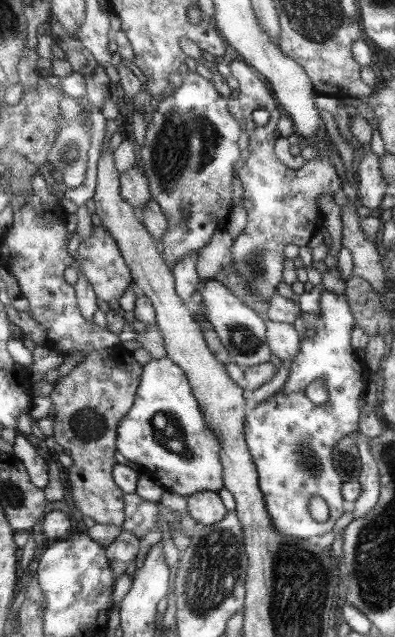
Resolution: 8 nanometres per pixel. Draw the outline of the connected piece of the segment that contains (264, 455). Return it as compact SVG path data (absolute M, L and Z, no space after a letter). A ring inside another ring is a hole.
M324 290L320 297L320 315L314 313L298 312L293 325L300 335L300 352L296 354L293 363L289 367L289 377L282 389L262 404L258 404L246 418L246 439L249 441L250 451L254 455L254 463L257 464L257 472L260 476L260 486L265 495L266 507L274 520L274 528L284 535L308 540L308 537L324 535L334 527L334 523L342 517L342 481L332 465L332 449L334 445L346 437L348 433L354 433L360 426L360 405L364 389L366 389L369 377L372 373L365 366L364 359L357 356L357 350L350 342L350 333L354 329L355 321L351 313L347 296L335 295ZM309 323L314 323L315 336L310 338L307 331ZM320 379L328 387L328 400L323 404L314 404L306 396L306 387L313 381ZM320 495L328 504L330 518L325 523L319 523L312 519L308 509L310 497Z

